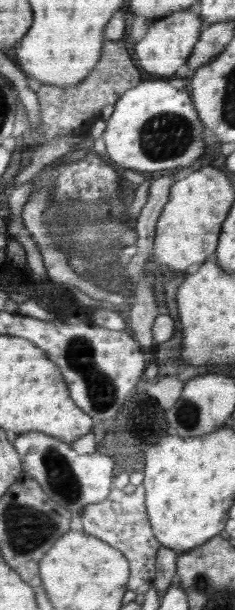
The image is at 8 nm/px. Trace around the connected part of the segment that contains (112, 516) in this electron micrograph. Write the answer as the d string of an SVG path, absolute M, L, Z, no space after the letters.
M138 485L134 493L128 495L123 489L114 490L114 495L104 502L85 505L81 511L82 529L87 534L105 540L112 547L118 548L128 559L129 578L128 589L134 593L145 594L155 583L155 559L161 543L158 543L153 534L152 523L148 518L148 509L145 507L145 487Z

